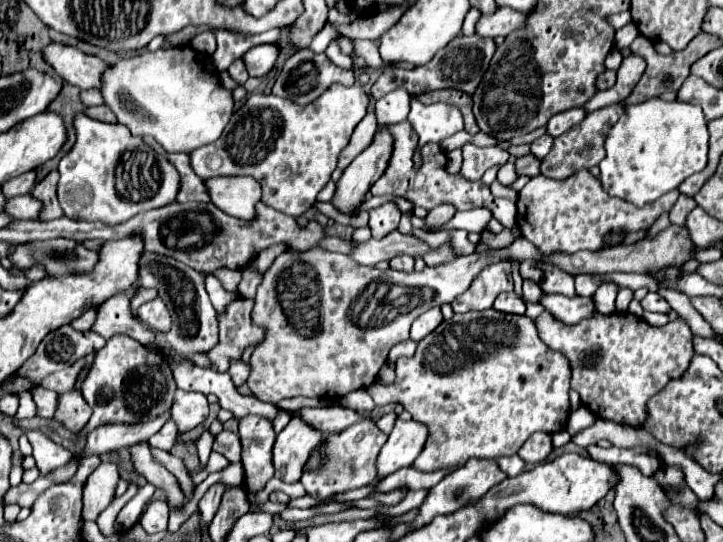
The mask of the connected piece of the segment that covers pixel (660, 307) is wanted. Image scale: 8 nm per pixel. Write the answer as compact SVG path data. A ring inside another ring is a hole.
M648 293L644 299L642 299L642 307L644 311L654 311L654 313L670 313L670 305L656 293Z

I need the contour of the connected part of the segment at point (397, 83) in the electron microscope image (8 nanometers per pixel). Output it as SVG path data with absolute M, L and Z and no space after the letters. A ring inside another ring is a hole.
M458 35L454 41L450 41L446 47L442 47L442 51L436 51L436 55L426 65L420 65L412 71L402 69L402 67L384 65L379 57L378 44L375 41L356 39L354 40L354 50L366 59L368 67L380 71L378 81L372 85L372 97L380 99L380 97L384 97L386 93L390 93L398 87L404 87L406 91L416 93L416 95L420 95L424 91L436 91L436 89L460 89L460 91L472 95L474 89L478 87L484 71L488 69L488 63L490 63L490 59L496 51L496 45L494 45L492 39L484 39L484 37L478 37L478 35L470 35L470 37Z

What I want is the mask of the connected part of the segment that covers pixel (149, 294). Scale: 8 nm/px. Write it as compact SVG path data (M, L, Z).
M140 289L140 291L136 291L136 293L132 295L130 305L132 305L134 309L138 309L142 303L148 303L148 301L152 301L152 299L156 299L156 297L158 297L158 291L154 291L154 289Z

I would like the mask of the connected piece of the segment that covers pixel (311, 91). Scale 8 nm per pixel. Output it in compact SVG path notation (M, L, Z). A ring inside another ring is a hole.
M304 49L304 51L296 51L288 57L288 61L284 63L280 75L276 77L272 93L278 95L278 97L284 97L284 99L290 99L292 103L306 105L306 103L312 103L314 99L318 99L332 83L354 85L354 71L352 69L346 71L346 69L336 67L334 63L330 63L330 59L324 53L316 55L310 49Z

